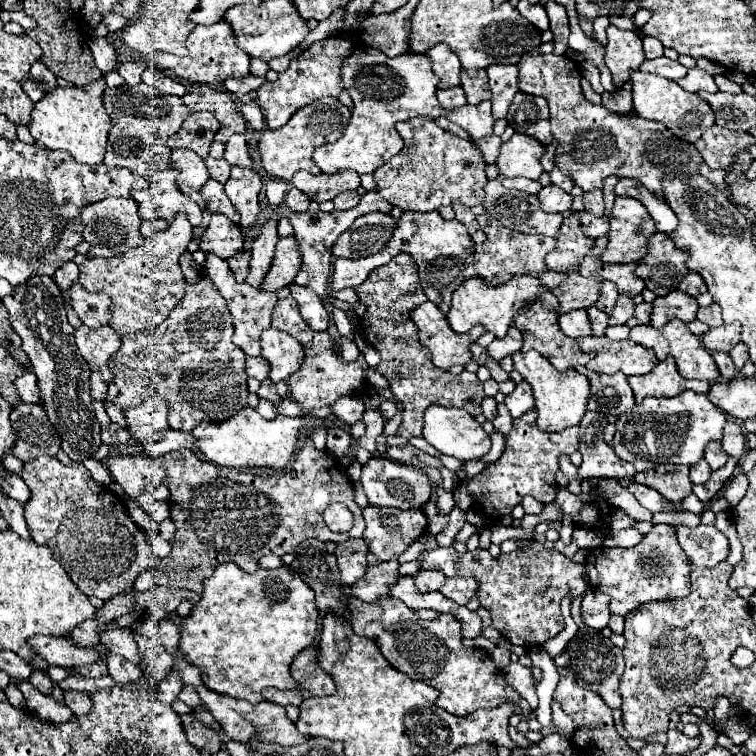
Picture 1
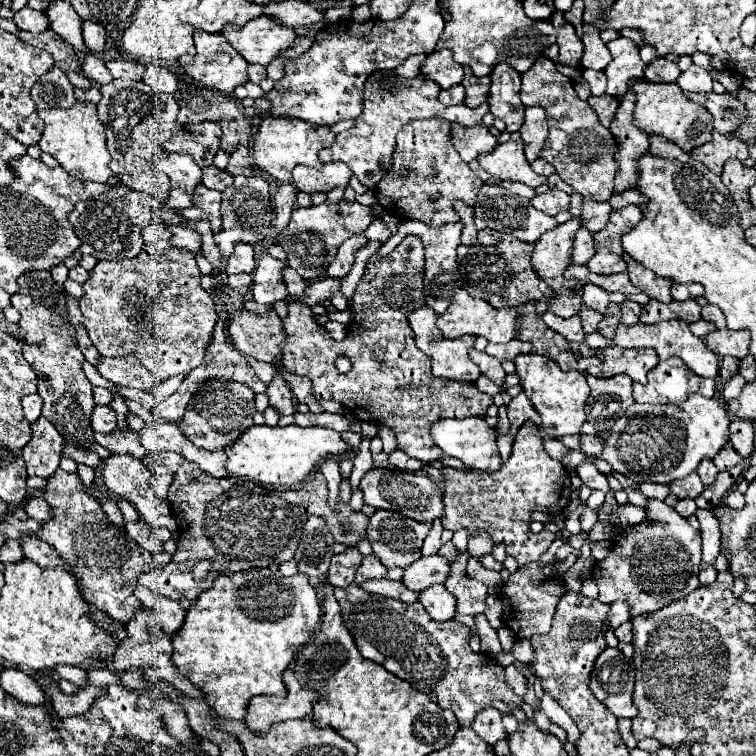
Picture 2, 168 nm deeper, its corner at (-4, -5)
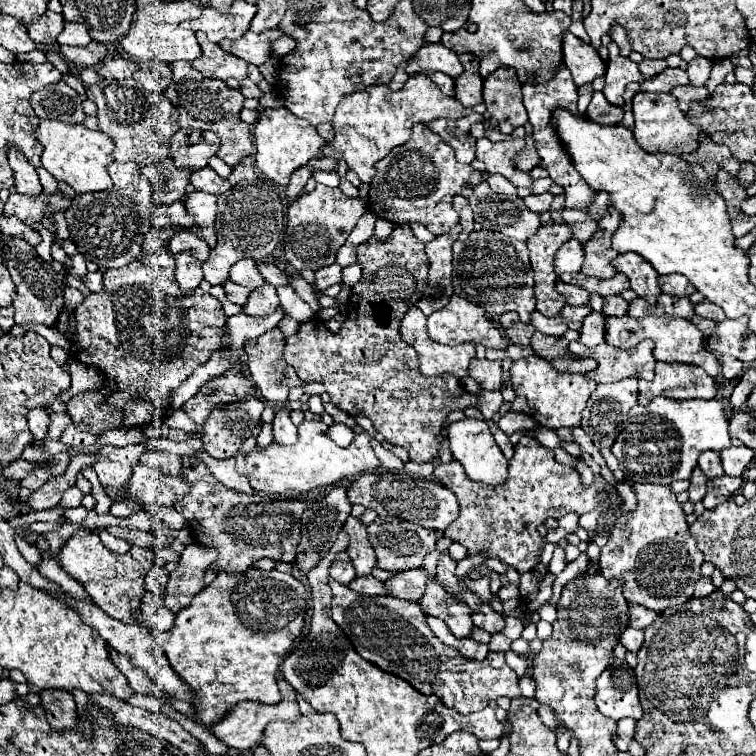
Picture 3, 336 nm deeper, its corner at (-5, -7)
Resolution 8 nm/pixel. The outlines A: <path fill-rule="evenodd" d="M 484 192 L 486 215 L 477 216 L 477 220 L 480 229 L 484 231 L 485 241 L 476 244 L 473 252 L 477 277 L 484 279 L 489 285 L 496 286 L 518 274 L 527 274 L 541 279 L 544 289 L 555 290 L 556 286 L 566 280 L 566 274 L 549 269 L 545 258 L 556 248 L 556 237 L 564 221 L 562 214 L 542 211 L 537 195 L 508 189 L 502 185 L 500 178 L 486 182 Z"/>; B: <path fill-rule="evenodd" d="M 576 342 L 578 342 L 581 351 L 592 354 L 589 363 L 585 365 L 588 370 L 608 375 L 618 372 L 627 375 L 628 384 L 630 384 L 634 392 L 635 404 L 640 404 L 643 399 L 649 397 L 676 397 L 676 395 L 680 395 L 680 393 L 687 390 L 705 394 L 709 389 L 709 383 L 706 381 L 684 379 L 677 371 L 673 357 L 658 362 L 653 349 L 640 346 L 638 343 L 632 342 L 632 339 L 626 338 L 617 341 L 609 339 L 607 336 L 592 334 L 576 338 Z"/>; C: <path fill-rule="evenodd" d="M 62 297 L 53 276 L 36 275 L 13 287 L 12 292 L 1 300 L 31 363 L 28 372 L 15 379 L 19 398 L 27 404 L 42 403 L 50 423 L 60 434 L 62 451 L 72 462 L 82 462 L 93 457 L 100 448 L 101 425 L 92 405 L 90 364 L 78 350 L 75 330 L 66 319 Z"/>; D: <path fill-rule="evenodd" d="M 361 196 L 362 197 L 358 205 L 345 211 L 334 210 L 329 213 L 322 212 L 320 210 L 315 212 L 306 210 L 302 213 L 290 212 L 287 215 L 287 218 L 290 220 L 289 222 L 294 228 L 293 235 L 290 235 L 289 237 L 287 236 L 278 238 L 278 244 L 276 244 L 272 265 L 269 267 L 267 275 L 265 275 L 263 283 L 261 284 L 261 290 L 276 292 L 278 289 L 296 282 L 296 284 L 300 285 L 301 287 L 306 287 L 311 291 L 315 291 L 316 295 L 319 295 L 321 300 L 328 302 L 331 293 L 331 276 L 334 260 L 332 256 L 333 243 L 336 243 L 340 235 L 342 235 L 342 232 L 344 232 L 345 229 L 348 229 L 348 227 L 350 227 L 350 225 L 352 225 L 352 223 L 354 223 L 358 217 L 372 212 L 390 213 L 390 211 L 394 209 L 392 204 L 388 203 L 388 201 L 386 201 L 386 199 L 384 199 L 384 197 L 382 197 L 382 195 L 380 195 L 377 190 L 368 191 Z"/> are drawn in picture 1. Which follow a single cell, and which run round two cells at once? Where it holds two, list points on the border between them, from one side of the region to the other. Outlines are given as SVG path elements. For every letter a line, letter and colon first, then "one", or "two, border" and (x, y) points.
A: two, border (486, 215), (492, 217), (499, 224), (514, 230), (531, 234), (541, 233), (555, 238)
B: two, border (658, 362), (648, 372), (627, 376)
C: two, border (29, 369), (36, 377), (40, 401)
D: two, border (293, 233), (300, 254), (300, 266), (295, 274), (294, 281)

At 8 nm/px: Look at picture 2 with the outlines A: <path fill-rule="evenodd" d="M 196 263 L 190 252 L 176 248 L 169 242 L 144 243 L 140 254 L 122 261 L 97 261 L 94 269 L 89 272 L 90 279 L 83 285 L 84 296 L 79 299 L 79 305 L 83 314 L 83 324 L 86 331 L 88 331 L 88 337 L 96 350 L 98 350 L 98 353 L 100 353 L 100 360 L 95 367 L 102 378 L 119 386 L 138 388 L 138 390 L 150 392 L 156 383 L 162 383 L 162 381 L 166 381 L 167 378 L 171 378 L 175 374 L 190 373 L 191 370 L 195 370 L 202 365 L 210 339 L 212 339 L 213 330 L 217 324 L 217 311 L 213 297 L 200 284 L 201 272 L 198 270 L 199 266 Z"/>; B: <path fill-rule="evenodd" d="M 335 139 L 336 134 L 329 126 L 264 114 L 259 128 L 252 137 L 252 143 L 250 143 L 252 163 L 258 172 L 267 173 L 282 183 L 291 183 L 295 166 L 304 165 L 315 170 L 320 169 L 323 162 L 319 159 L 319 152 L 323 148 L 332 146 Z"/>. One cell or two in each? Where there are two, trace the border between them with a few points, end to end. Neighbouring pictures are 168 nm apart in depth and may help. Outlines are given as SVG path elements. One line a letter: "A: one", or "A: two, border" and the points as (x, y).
A: two, border (100, 357), (131, 354), (148, 370), (156, 382)
B: one

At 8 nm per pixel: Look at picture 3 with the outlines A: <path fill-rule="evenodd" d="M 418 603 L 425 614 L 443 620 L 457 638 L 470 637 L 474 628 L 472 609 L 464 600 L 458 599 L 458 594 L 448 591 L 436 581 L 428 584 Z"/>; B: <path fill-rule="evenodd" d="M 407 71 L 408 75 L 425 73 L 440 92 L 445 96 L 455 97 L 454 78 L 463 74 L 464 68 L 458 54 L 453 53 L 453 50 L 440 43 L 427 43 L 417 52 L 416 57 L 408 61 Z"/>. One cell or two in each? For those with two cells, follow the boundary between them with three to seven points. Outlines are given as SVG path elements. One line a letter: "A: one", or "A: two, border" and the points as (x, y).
A: one
B: two, border (425, 72), (427, 69), (433, 69), (446, 73), (453, 79)

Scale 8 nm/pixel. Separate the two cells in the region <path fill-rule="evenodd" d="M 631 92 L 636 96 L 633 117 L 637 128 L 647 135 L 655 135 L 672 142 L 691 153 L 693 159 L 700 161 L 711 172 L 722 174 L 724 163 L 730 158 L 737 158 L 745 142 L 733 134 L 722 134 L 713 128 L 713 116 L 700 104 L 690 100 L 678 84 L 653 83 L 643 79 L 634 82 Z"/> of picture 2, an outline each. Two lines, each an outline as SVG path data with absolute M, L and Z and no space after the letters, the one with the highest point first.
M643 79L634 82L631 92L636 96L633 117L637 128L647 135L655 135L672 142L691 153L692 150L711 140L713 116L700 104L690 100L678 84L653 83Z
M714 130L711 140L692 150L691 156L703 163L711 172L721 176L722 171L724 171L724 163L730 158L737 158L736 156L744 143L733 134L722 134Z

